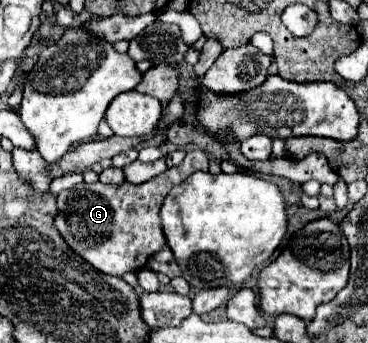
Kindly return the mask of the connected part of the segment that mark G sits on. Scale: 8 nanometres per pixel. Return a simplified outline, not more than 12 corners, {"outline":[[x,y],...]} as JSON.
{"outline":[[203,150],[143,182],[81,182],[55,228],[107,276],[147,266],[167,242],[159,210],[207,170]]}

